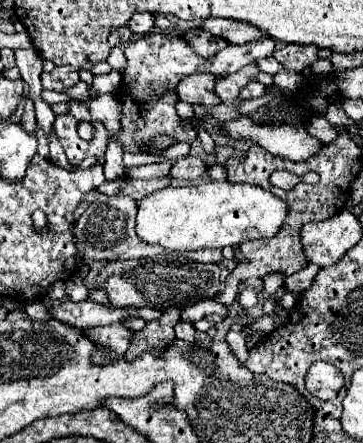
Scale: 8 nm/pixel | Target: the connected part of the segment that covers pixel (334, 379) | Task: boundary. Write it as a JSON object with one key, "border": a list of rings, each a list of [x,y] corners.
{"border":[[[315,363],[305,375],[305,387],[311,395],[321,401],[331,401],[337,397],[345,385],[341,371],[329,363]]]}

